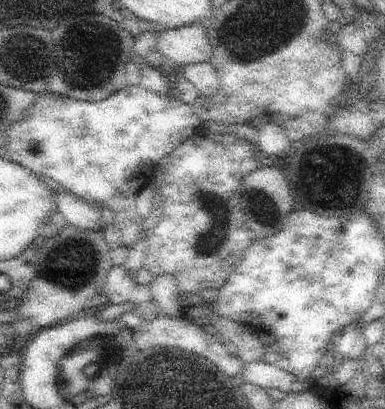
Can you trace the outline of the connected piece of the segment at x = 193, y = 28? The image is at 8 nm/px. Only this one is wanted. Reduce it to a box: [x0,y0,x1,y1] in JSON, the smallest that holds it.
[158,24,213,69]

